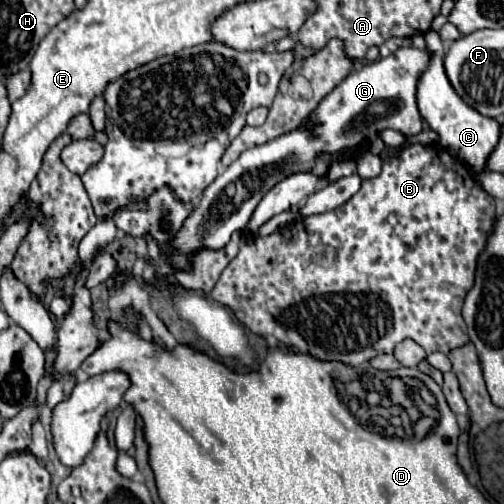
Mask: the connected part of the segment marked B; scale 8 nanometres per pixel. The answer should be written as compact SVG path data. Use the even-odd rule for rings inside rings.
M420 143L402 145L398 149L386 149L386 153L382 153L382 173L376 179L364 179L360 191L348 203L328 213L302 217L296 223L292 221L268 237L256 235L244 241L238 255L222 271L210 297L230 307L238 317L238 321L246 325L252 333L260 337L274 337L284 349L292 353L306 353L318 357L318 361L342 361L344 365L358 367L368 363L378 353L392 353L394 347L404 339L416 341L426 353L434 353L434 351L450 353L450 349L458 349L470 341L466 333L466 323L462 319L462 305L466 293L474 287L474 269L478 263L478 253L482 253L482 249L486 247L486 237L494 233L494 221L496 221L494 197L490 197L482 189L482 185L478 185L478 181L474 183L466 165L456 161L446 149L424 147ZM376 281L384 281L384 285L380 287L376 285Z

